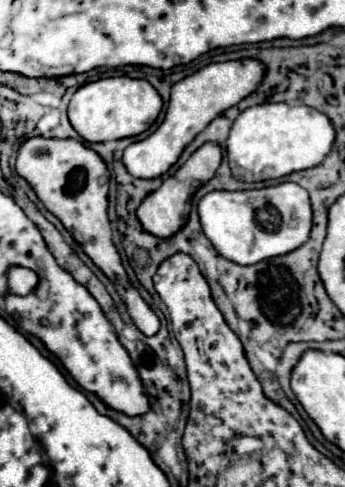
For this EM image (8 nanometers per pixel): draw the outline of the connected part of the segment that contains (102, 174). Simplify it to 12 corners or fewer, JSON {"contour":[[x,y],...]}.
{"contour":[[30,137],[16,173],[114,283],[136,327],[130,285],[106,213],[110,173],[76,139]]}

